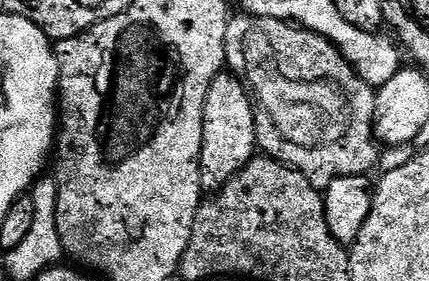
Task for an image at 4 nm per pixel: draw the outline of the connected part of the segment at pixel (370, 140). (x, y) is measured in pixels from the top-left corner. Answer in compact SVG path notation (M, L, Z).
M233 17L226 28L226 56L228 57L226 66L231 73L247 83L254 91L254 105L264 106L264 114L256 114L257 147L267 157L277 158L279 162L284 162L288 166L294 167L298 172L302 172L302 176L306 176L310 180L310 184L314 184L321 192L327 190L330 184L334 184L336 178L351 174L371 175L373 173L371 170L380 162L380 150L382 151L381 143L376 136L377 91L374 87L366 80L362 80L360 73L344 59L342 52L329 38L323 38L320 34L307 30L304 26L297 26L294 22L283 22L273 18L239 17Z

